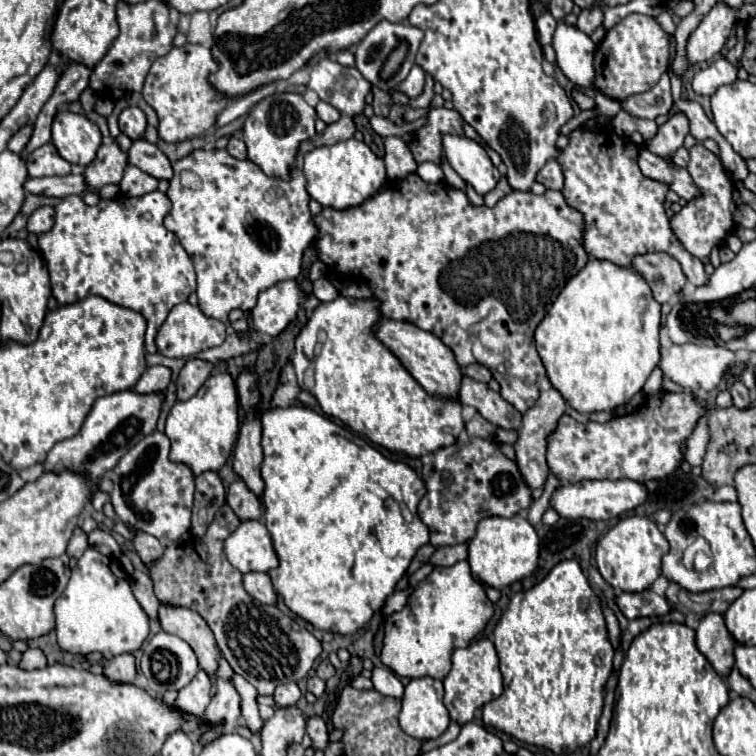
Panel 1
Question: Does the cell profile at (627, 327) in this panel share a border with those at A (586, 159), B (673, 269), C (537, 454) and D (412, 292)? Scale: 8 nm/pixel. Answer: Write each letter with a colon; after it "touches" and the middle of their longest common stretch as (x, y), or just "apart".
A: touches (610, 261)
B: touches (648, 285)
C: touches (560, 393)
D: touches (542, 320)

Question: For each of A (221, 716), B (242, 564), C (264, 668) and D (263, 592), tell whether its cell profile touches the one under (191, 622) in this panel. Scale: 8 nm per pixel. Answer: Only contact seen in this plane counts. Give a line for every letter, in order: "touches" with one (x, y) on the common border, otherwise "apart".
A: touches (216, 667)
B: apart
C: touches (200, 615)
D: apart

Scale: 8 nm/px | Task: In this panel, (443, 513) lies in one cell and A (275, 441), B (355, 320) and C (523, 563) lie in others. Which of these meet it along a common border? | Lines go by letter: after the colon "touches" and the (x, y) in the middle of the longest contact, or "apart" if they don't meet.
A: touches (417, 509)
B: touches (437, 449)
C: touches (493, 515)

